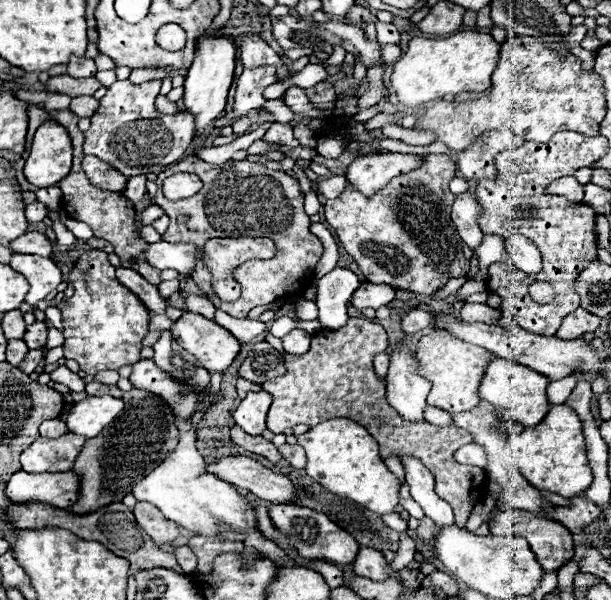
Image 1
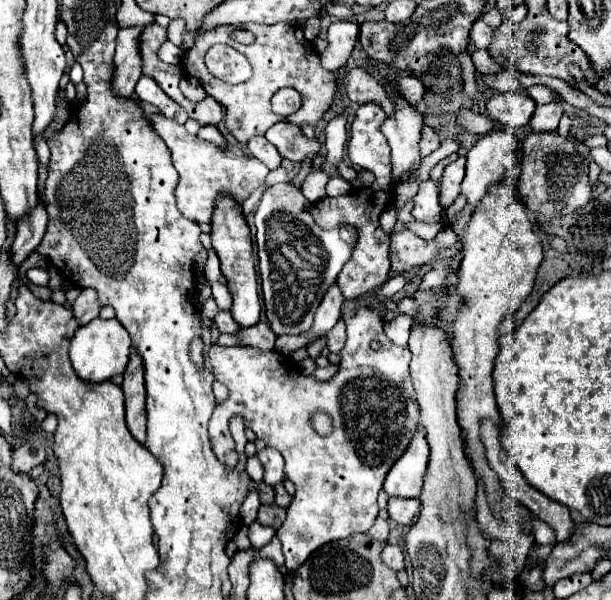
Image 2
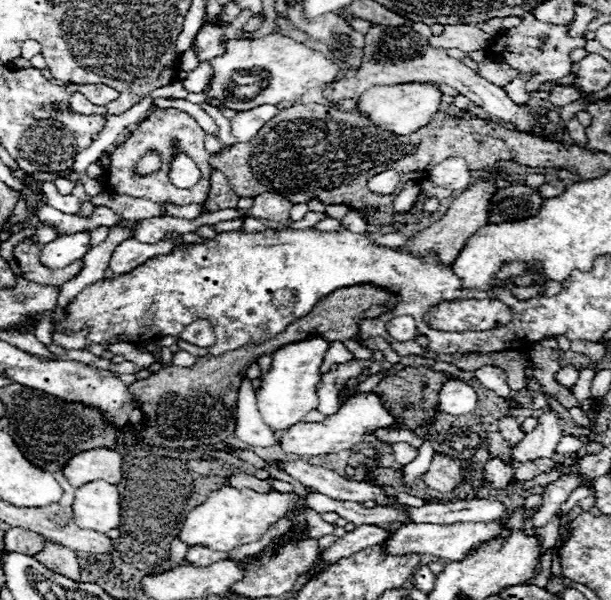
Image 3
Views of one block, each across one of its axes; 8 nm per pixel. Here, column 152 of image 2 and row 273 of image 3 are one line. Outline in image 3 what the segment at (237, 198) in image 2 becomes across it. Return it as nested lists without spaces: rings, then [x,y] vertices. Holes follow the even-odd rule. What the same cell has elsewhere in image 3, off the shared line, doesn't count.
[[[170,232],[166,234],[160,242],[156,244],[146,244],[146,242],[140,242],[136,238],[130,238],[130,240],[124,240],[124,244],[120,244],[120,248],[116,248],[116,252],[112,254],[112,260],[110,260],[110,270],[120,276],[120,274],[128,274],[132,272],[134,268],[138,268],[140,264],[144,264],[146,260],[158,256],[158,254],[170,254],[174,252],[174,242],[184,244],[180,234],[176,232]]]

